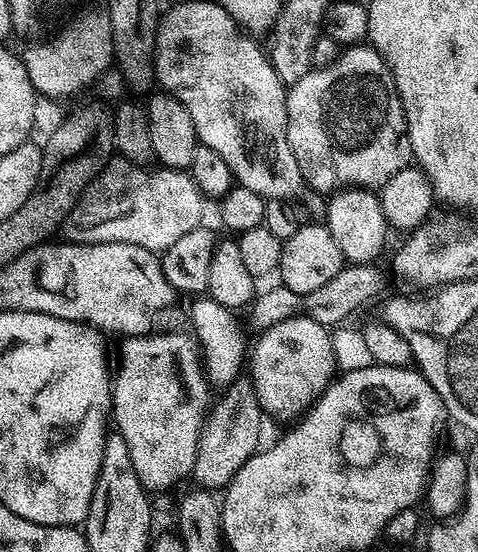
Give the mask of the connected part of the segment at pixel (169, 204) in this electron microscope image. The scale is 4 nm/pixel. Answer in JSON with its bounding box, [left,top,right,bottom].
[65,157,205,253]

